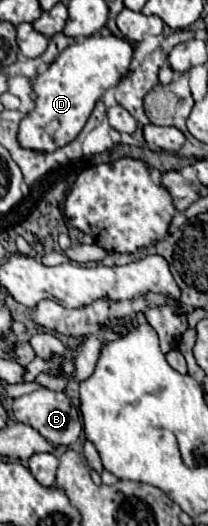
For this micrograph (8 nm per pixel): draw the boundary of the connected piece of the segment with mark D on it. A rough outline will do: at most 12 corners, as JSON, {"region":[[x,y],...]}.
{"region":[[119,36],[67,46],[33,80],[23,148],[51,152],[81,132],[133,62]]}

